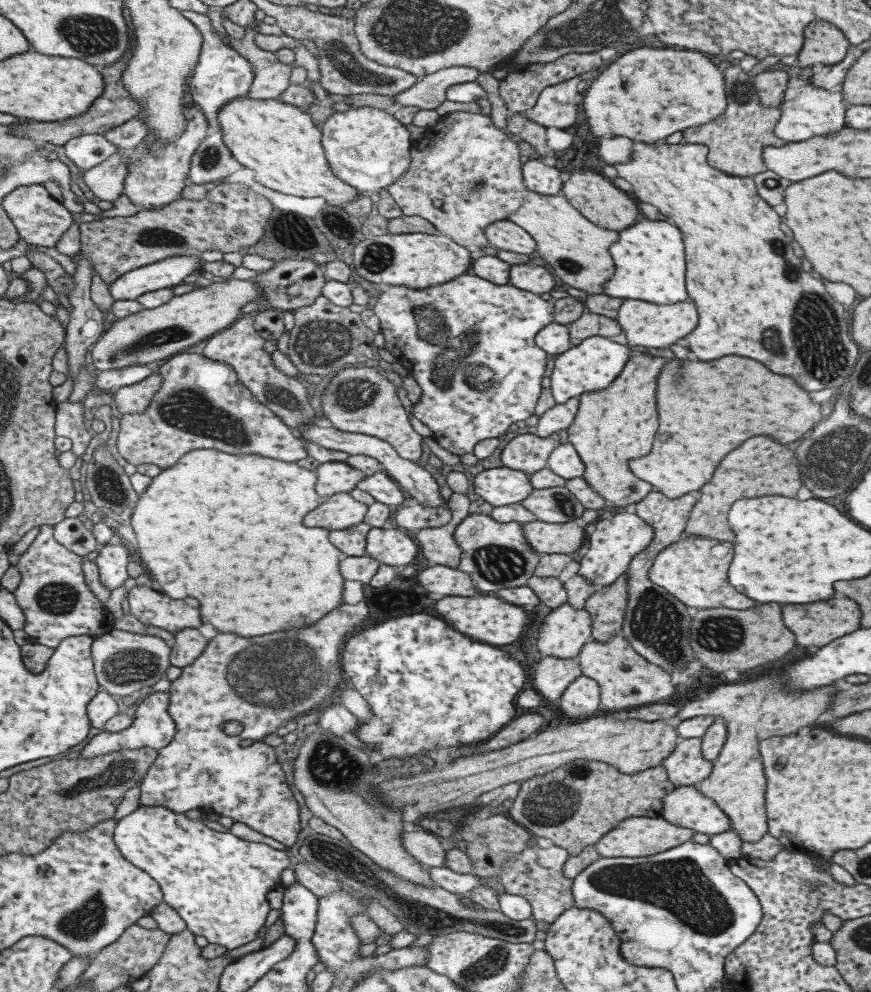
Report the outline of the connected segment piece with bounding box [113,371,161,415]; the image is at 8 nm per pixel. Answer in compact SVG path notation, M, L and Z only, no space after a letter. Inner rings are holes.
M156 371L139 382L113 390L117 410L121 414L133 415L147 408L155 390L159 390L161 375Z

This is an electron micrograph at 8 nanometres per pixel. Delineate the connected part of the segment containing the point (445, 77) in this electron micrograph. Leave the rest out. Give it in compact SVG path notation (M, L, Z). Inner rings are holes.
M471 67L442 68L420 77L411 88L395 94L395 107L416 106L423 110L435 110L446 99L447 87L474 81L479 74L477 69Z

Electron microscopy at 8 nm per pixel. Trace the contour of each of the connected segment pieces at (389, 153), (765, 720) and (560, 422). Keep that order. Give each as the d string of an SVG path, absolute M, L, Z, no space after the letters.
M362 106L334 112L319 129L320 146L330 172L359 192L370 193L391 185L409 165L409 131L393 117L392 111Z
M765 676L745 684L723 682L723 685L711 692L704 693L701 700L681 705L673 718L675 723L707 715L717 717L725 724L726 741L712 764L712 772L695 787L699 794L710 798L725 813L740 842L758 841L768 829L764 809L766 780L758 750L759 741L785 736L813 724L813 720L827 710L833 698L833 686L817 688L803 694L787 694L784 681L783 676Z
M578 397L570 398L563 404L554 404L539 415L539 421L535 426L535 435L543 438L559 432L559 430L565 430L573 423L577 409Z

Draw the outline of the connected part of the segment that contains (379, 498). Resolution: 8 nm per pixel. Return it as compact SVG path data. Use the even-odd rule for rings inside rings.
M384 471L364 477L356 487L373 497L374 502L387 506L399 506L406 496Z

